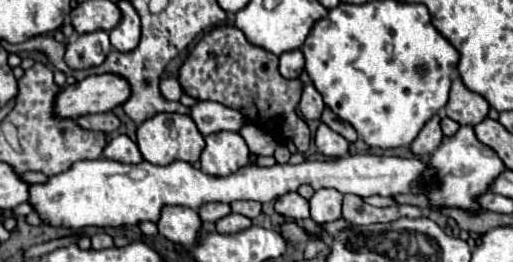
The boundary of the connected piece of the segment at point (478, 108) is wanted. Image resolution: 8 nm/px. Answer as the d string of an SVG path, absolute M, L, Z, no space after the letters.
M455 77L445 111L459 125L477 125L489 115L489 103L479 93L467 89L459 77Z

